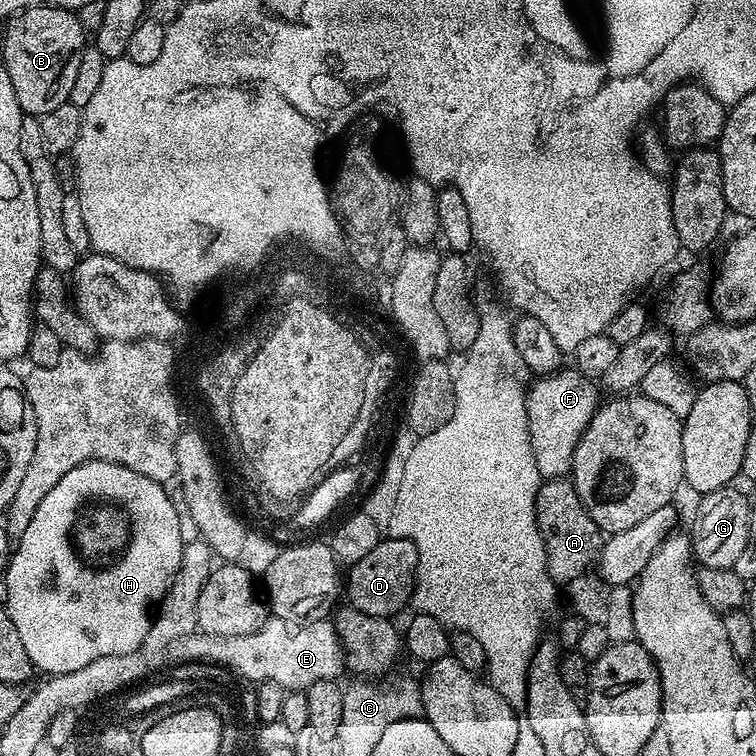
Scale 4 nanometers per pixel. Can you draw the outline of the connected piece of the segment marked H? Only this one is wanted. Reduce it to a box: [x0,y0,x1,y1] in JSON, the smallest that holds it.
[3,460,186,676]

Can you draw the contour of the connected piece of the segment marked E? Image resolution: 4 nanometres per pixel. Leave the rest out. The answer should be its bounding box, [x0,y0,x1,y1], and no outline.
[166,618,346,690]

